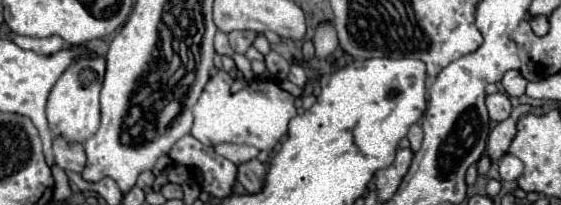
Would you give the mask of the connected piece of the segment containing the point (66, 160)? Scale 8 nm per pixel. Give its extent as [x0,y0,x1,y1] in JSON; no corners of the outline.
[53,141,87,173]

